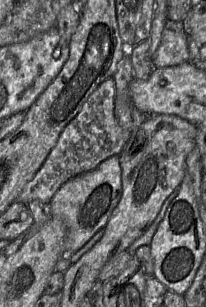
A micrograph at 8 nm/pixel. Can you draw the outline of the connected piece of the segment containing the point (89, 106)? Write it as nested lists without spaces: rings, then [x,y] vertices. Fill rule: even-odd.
[[[113,78],[103,81],[97,89],[88,97],[79,113],[67,124],[61,132],[54,148],[50,151],[42,167],[36,173],[34,178],[28,182],[16,201],[28,204],[31,201],[38,200],[43,203],[50,203],[54,194],[68,180],[94,170],[104,160],[111,156],[119,156],[125,145],[131,137],[131,132],[122,128],[115,116],[115,82]]]

